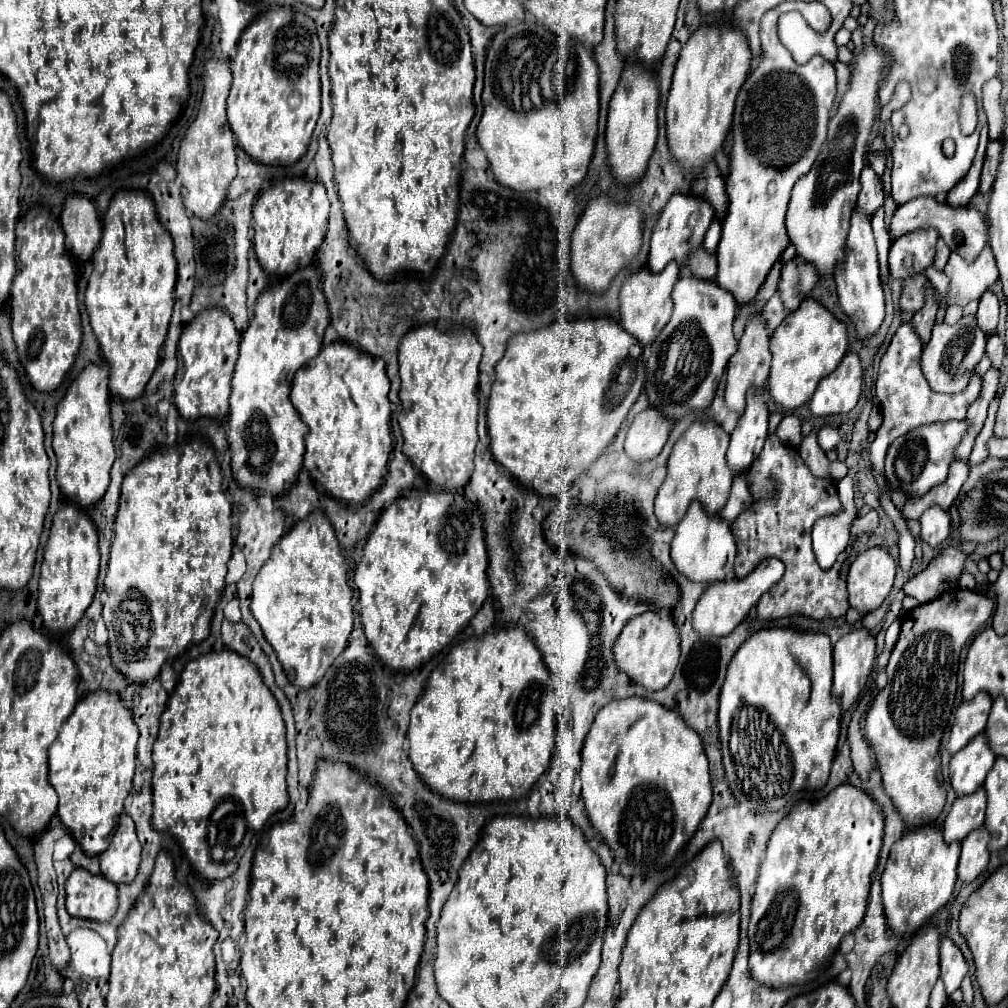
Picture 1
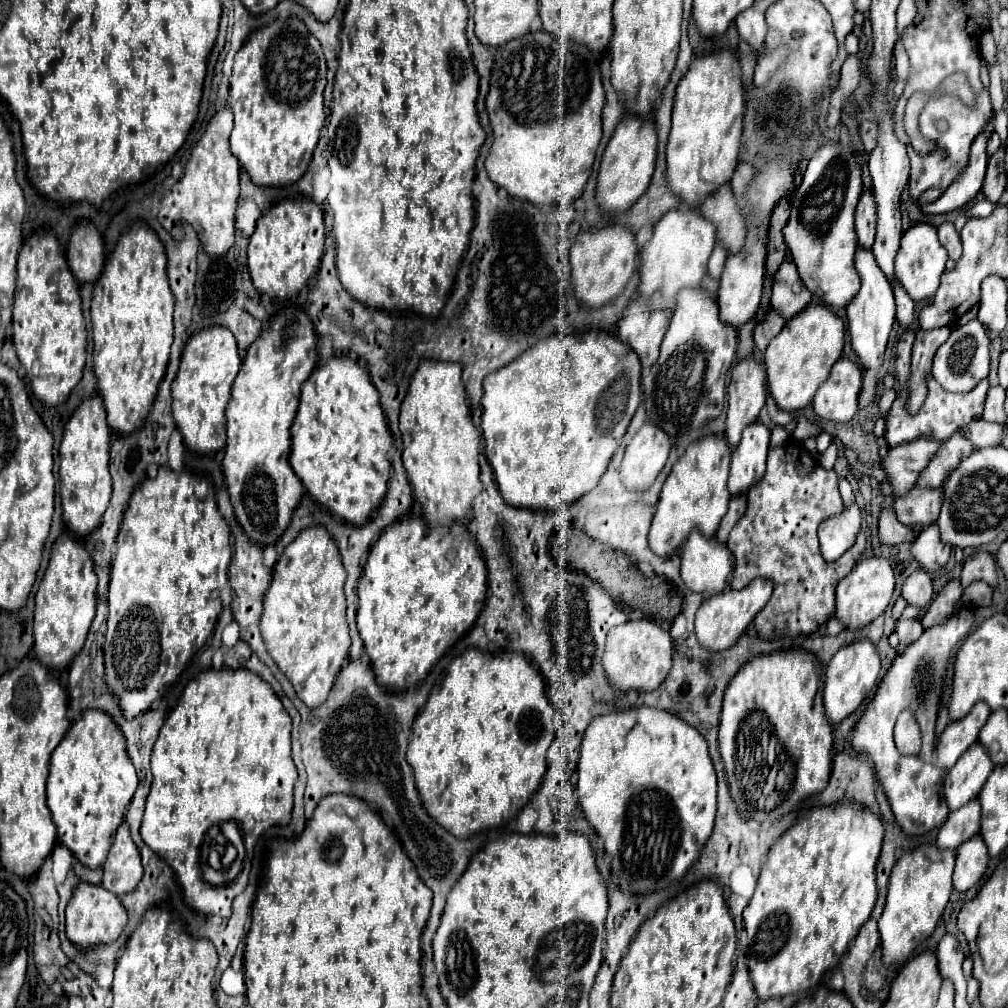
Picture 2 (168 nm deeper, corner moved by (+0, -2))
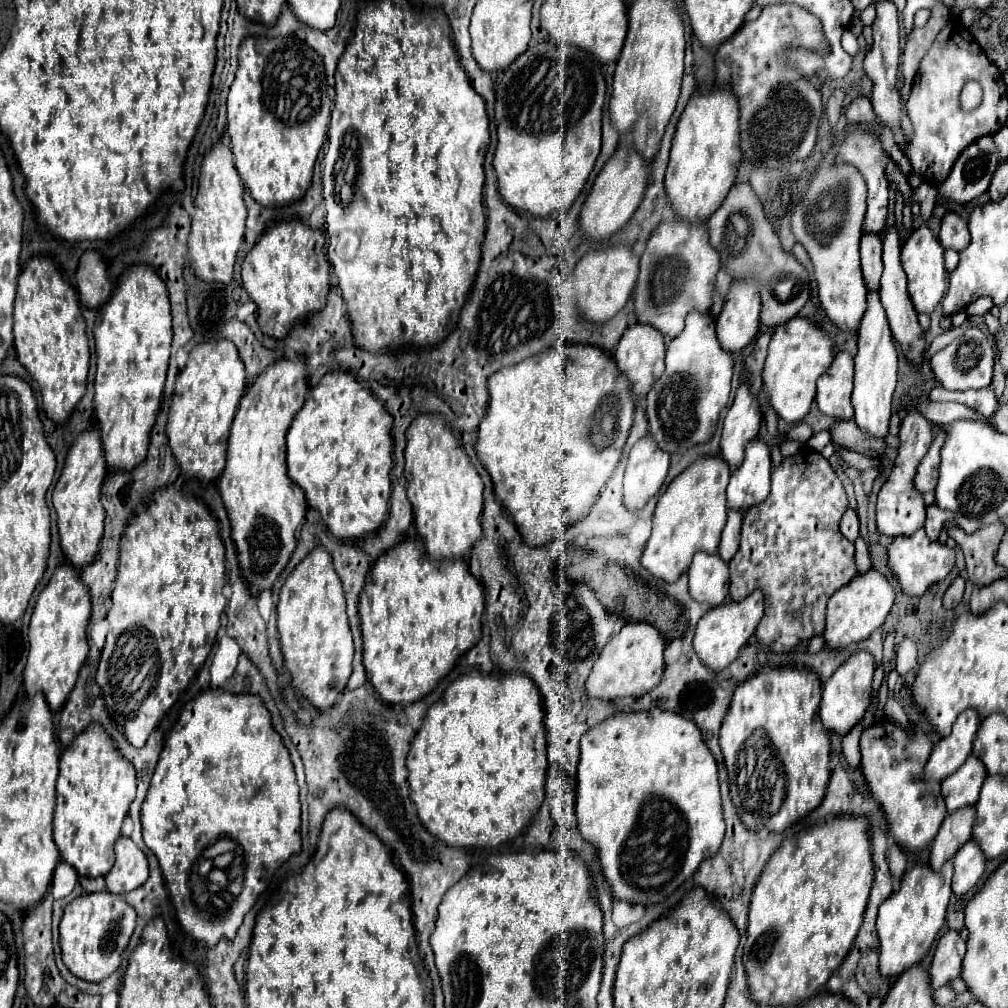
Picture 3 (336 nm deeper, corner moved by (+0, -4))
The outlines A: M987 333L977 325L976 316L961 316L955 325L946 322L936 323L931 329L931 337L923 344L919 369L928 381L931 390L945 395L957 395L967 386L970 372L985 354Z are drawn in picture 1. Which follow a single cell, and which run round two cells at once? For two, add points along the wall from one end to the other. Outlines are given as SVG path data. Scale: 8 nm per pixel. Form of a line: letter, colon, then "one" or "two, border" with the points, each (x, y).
A: one

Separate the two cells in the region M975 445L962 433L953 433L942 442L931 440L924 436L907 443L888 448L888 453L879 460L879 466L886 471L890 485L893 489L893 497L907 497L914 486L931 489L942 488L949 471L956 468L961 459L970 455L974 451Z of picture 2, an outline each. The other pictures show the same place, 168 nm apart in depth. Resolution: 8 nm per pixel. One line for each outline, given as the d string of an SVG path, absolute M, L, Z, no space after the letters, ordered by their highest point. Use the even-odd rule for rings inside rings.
M959 432L942 440L941 447L931 456L925 469L922 469L918 477L917 487L922 489L942 488L949 471L956 468L960 460L970 455L974 449L975 445L970 439Z
M924 436L907 443L888 448L888 453L879 460L879 466L886 471L893 497L907 497L911 488L917 486L922 469L930 461L931 456L941 447L941 442Z

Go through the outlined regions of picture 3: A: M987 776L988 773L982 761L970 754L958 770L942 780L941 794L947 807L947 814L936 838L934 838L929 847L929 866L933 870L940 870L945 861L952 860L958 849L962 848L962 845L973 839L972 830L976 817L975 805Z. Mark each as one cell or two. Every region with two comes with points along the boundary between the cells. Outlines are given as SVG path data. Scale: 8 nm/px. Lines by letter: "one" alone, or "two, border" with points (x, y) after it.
A: two, border (974, 806), (961, 806), (954, 812), (947, 814)

